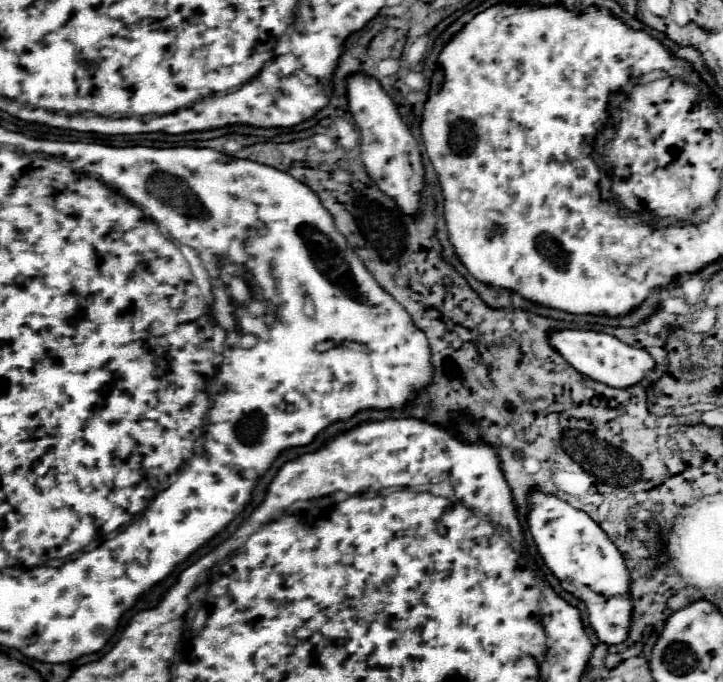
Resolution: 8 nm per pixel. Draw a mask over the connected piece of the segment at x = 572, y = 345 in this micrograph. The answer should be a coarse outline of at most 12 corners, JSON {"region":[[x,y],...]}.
{"region":[[561,330],[551,346],[581,374],[629,388],[653,356],[609,334]]}

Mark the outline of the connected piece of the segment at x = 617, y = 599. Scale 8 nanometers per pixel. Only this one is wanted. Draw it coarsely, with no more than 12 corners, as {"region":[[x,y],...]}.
{"region":[[529,494],[529,530],[605,644],[631,628],[623,554],[583,510]]}

